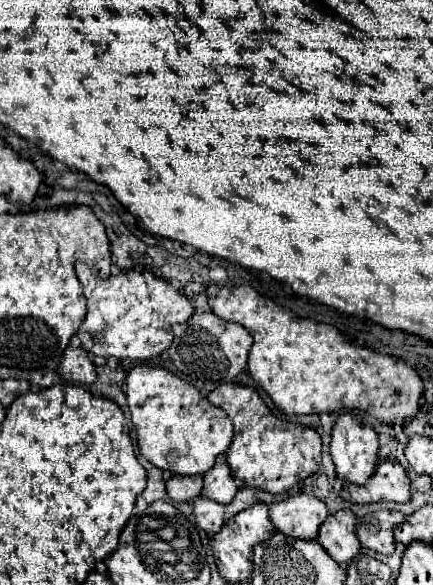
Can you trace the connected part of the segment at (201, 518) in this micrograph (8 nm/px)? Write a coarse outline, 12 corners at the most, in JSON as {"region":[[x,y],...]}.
{"region":[[205,496],[193,500],[193,516],[209,536],[223,528],[223,506]]}

